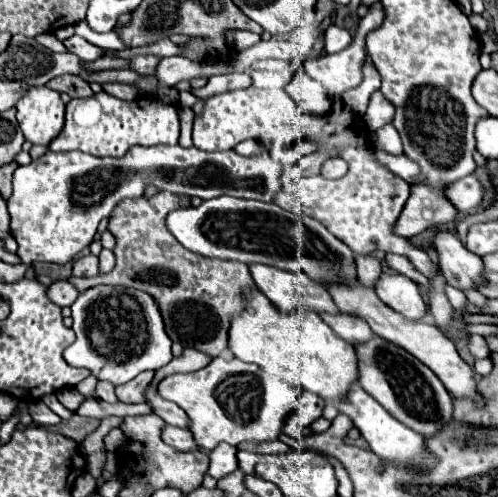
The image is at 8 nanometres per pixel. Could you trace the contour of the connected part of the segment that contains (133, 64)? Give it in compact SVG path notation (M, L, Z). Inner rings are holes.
M134 56L130 58L130 70L136 72L138 76L154 76L156 74L156 66L162 58L160 56Z

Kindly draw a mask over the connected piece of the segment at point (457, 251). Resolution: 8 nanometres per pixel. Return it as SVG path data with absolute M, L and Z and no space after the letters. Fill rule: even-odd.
M436 232L432 236L432 246L438 252L438 266L448 284L458 290L470 290L482 284L482 260L454 234Z

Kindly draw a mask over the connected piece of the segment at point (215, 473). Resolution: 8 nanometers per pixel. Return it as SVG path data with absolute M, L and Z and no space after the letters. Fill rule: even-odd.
M218 444L214 452L210 452L210 468L208 474L216 480L232 474L238 468L236 462L236 448L234 446L226 446L226 444Z

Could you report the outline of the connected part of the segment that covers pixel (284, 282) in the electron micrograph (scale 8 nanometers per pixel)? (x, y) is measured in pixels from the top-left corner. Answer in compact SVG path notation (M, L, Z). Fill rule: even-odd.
M248 264L248 270L258 290L264 292L280 312L292 312L302 306L316 312L338 312L328 290L306 278L306 274L290 274L288 270L266 264Z

